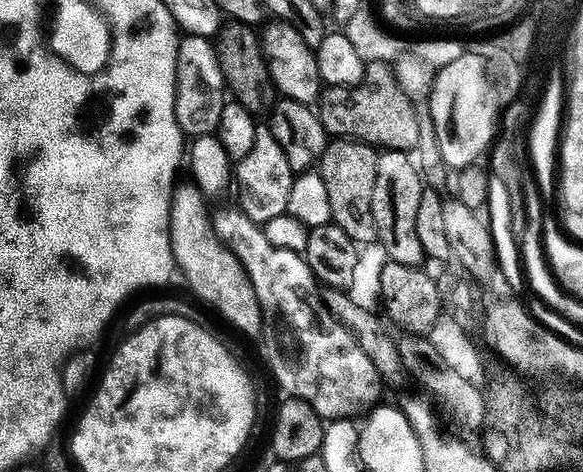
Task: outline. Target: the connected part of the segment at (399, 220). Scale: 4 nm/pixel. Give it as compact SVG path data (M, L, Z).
M383 149L378 156L376 168L376 188L372 188L372 216L376 220L377 241L382 242L385 257L396 264L408 264L421 267L424 253L421 242L416 234L416 212L420 209L421 192L424 187L423 178L419 171L419 163L405 150Z

